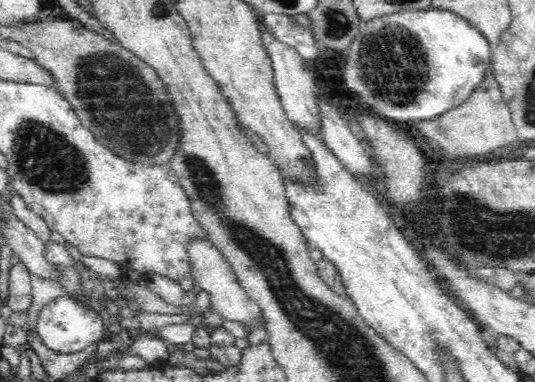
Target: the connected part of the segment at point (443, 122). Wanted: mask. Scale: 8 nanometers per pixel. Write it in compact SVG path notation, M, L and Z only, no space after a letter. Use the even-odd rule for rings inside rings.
M488 71L485 80L470 96L470 99L454 111L446 112L432 120L423 120L418 123L418 130L436 142L446 154L452 156L480 156L488 152L496 152L504 146L511 146L516 142L516 130L512 124L511 111L504 103L500 85Z

